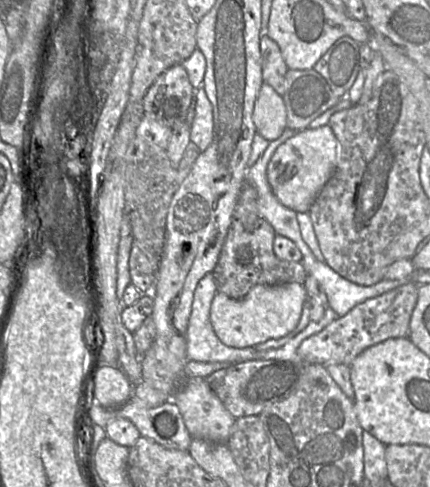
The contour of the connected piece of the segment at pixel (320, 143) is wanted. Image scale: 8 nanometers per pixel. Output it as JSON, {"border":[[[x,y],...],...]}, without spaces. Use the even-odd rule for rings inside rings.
{"border":[[[328,125],[303,129],[282,143],[267,166],[267,180],[278,201],[295,212],[308,213],[325,184],[332,177],[338,158],[338,141]]]}

